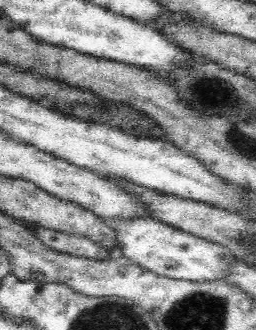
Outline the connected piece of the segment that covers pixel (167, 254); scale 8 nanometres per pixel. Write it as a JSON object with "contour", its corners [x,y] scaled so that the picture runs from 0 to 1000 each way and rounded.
{"contour":[[[434,664],[418,682],[457,709],[469,779],[496,779],[613,836],[699,852],[859,852],[910,779],[859,739],[684,694],[664,682],[578,664]]]}

